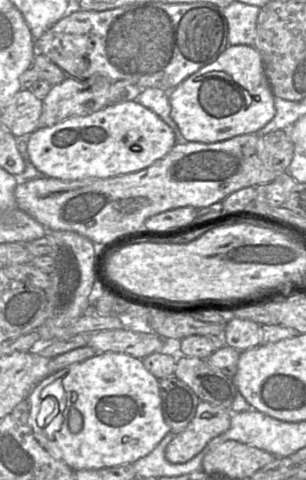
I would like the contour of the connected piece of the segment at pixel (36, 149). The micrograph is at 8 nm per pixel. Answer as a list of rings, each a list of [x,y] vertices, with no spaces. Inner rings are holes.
[[[136,100],[109,104],[87,116],[74,116],[29,136],[27,152],[35,168],[60,180],[109,178],[140,171],[165,157],[176,144],[174,131]]]

